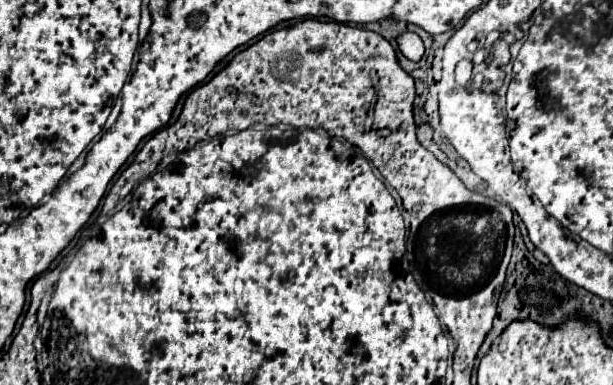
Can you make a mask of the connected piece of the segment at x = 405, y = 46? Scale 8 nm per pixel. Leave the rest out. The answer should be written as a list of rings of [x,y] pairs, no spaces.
[[[402,33],[398,37],[398,47],[402,55],[408,57],[410,61],[420,61],[424,55],[424,43],[416,33]]]

